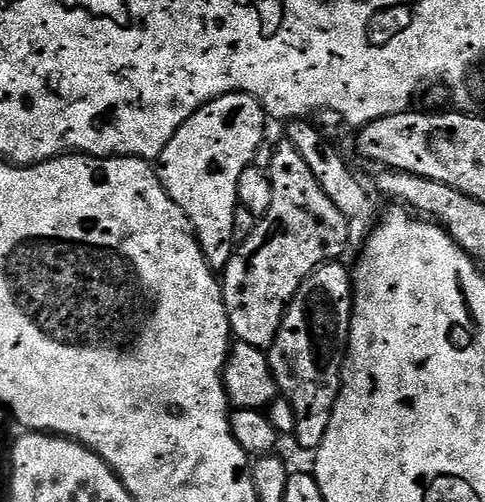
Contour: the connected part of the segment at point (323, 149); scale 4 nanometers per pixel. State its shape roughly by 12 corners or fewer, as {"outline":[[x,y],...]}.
{"outline":[[308,119],[287,122],[287,144],[363,246],[378,220],[371,195]]}

